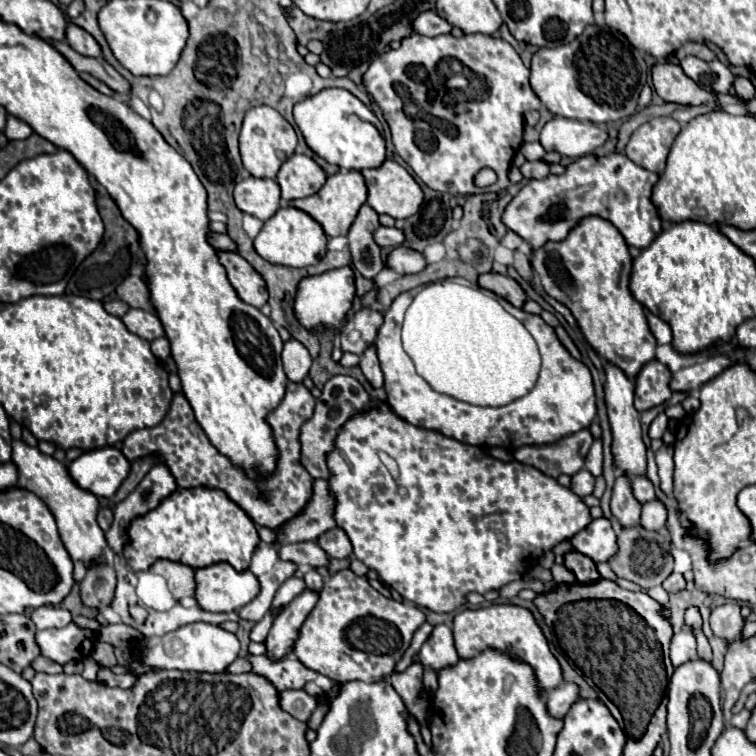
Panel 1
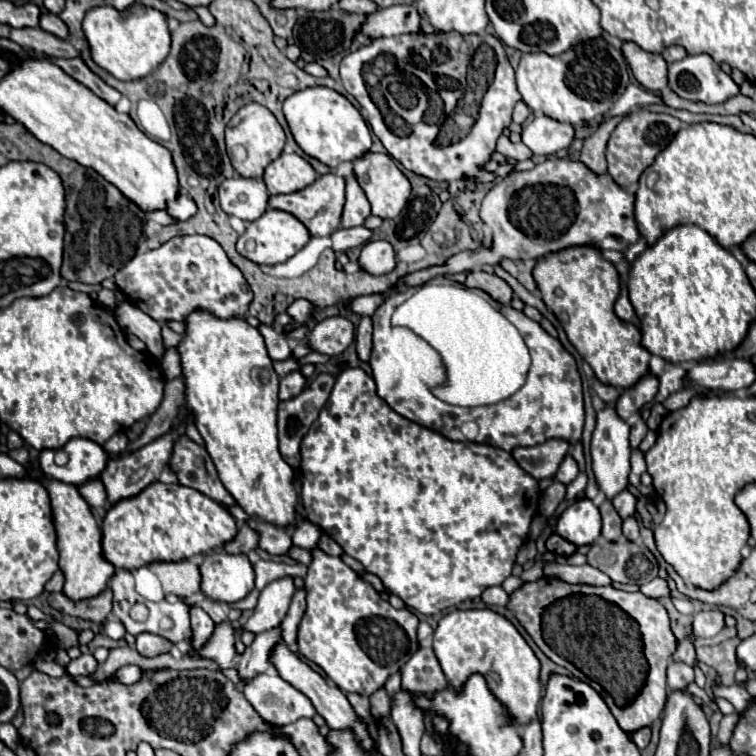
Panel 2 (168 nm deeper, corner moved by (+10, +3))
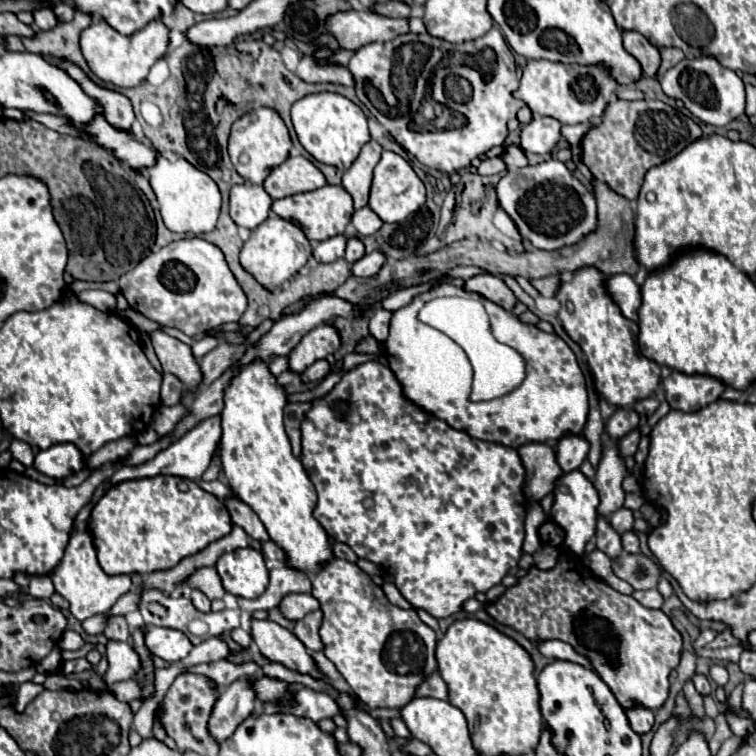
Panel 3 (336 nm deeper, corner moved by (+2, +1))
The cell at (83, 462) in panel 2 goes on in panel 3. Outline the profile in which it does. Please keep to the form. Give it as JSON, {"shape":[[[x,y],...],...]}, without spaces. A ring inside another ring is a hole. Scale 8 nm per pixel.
{"shape":[[[58,443],[54,447],[40,451],[34,457],[34,467],[52,479],[62,479],[66,475],[72,475],[84,469],[84,465],[86,463],[82,455],[78,455],[78,449],[72,443]]]}

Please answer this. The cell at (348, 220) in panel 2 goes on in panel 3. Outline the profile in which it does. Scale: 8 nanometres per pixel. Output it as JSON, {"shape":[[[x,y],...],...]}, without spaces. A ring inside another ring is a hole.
{"shape":[[[370,139],[362,147],[358,159],[342,175],[342,187],[352,195],[354,209],[360,209],[360,207],[368,205],[368,195],[370,195],[370,185],[372,185],[372,171],[376,167],[376,163],[380,161],[380,155],[382,155],[382,147],[374,139]]]}

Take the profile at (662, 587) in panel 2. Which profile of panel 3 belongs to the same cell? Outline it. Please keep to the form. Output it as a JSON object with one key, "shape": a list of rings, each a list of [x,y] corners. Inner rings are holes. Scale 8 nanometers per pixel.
{"shape":[[[658,589],[634,591],[634,593],[632,593],[632,597],[634,597],[638,603],[642,603],[644,607],[650,607],[650,609],[660,609],[660,607],[662,607],[662,603],[664,603],[664,599],[662,599],[662,595],[658,593]]]}

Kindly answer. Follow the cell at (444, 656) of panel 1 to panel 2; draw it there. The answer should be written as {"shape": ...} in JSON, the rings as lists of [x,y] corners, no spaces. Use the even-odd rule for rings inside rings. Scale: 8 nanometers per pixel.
{"shape":[[[420,645],[410,661],[402,667],[402,687],[414,693],[434,695],[446,687],[446,675],[430,645]]]}

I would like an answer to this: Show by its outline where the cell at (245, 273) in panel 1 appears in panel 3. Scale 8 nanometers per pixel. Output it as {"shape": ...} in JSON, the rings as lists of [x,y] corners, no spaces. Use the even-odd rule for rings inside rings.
{"shape":[[[200,237],[180,239],[150,253],[132,271],[122,275],[118,283],[120,293],[132,309],[160,325],[176,327],[190,337],[220,323],[238,321],[246,311],[246,295],[242,295],[222,251]]]}

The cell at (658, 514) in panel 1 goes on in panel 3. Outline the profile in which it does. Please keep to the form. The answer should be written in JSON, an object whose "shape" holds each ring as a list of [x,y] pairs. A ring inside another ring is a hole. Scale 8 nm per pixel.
{"shape":[[[628,531],[626,535],[622,535],[622,549],[624,549],[626,553],[638,553],[638,551],[640,551],[640,547],[638,547],[638,537],[636,537],[632,531]]]}

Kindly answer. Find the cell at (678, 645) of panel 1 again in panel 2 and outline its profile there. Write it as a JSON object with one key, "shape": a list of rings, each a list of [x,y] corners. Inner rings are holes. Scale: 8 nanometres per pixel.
{"shape":[[[670,661],[668,665],[668,687],[670,689],[682,689],[692,681],[694,681],[694,671],[690,665],[682,661]]]}

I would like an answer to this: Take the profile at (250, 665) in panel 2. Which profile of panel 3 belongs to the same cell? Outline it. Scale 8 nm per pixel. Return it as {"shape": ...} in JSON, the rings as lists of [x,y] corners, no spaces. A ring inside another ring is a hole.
{"shape":[[[248,677],[236,679],[232,685],[228,685],[228,689],[220,691],[214,703],[208,721],[210,735],[218,743],[228,739],[234,733],[234,729],[252,713],[254,705],[256,705],[256,695],[254,689],[250,687],[250,679]]]}

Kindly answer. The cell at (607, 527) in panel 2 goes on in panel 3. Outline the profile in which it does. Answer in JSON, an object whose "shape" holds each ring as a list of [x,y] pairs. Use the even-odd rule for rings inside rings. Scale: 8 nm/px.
{"shape":[[[606,517],[598,519],[598,527],[596,527],[596,547],[600,551],[604,551],[610,559],[616,559],[622,553],[622,545],[620,545],[620,535],[610,527]]]}

